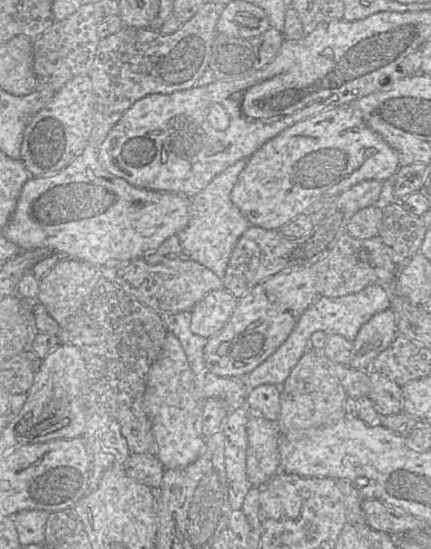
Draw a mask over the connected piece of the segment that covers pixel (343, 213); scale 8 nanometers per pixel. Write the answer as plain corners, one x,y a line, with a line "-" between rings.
365,180
341,192
335,202
326,205
320,222
301,237
286,237
279,230
266,230
251,226
235,245
224,275
223,289
238,299
257,284
290,268
311,266
326,257
339,239
347,233
350,218
359,210
376,206
383,183

